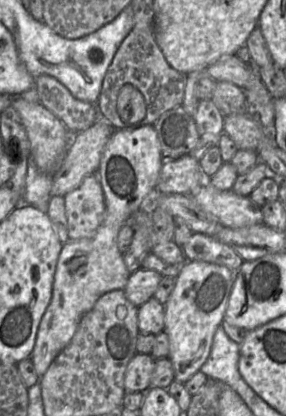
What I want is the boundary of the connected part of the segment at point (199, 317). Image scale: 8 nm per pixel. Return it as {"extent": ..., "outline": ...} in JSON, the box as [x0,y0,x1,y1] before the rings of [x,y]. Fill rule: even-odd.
{"extent":[165,260,235,383],"outline":[[[187,260],[178,276],[175,278],[175,287],[165,308],[165,329],[169,338],[169,359],[174,368],[174,379],[185,383],[198,372],[207,360],[213,342],[214,334],[219,325],[222,325],[224,314],[233,287],[235,274],[227,267],[205,261]]]}

